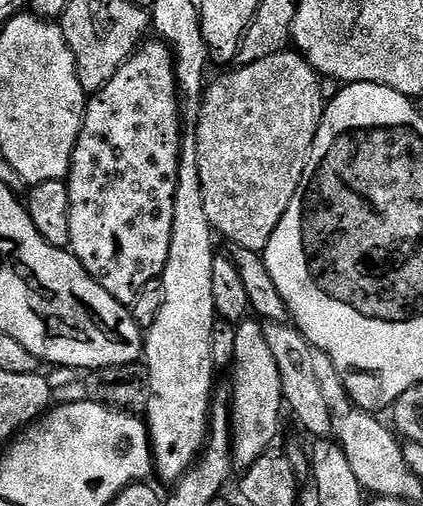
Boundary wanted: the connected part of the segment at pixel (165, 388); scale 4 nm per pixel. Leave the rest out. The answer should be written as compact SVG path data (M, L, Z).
M195 134L183 136L178 165L178 189L174 193L174 229L170 237L168 263L164 266L166 301L158 321L147 328L143 362L148 368L150 401L146 412L148 439L152 442L155 474L167 485L175 485L200 458L208 439L208 416L212 410L212 354L210 333L217 321L214 293L210 289L210 269L214 232L206 217L202 197L202 177L198 173Z

